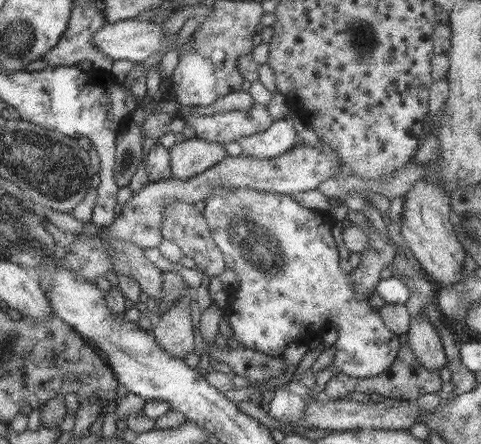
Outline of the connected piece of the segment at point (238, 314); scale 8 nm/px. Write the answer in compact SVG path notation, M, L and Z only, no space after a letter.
M218 188L212 192L212 196L208 196L205 200L206 208L203 211L205 219L208 221L209 229L214 239L214 242L218 245L218 248L222 251L225 258L225 268L228 270L233 270L236 273L236 280L238 280L238 286L233 290L234 293L231 294L231 299L229 300L228 308L230 312L225 312L225 317L227 318L230 328L234 331L233 338L242 344L242 348L252 349L267 356L272 357L282 357L284 349L287 348L288 344L298 341L307 341L310 336L308 331L310 328L315 328L316 333L320 331L321 333L330 326L336 326L338 329L338 340L334 343L334 357L332 359L331 365L333 370L338 370L347 374L349 377L354 378L368 378L371 376L376 376L381 372L384 372L399 355L399 348L401 347L399 336L393 334L382 320L379 311L372 309L368 303L368 299L361 299L357 297L354 292L354 279L351 275L344 274L338 260L338 247L332 237L331 228L333 227L334 220L330 214L319 214L314 212L314 209L304 208L300 206L298 202L290 195L276 195L268 192L256 192L256 190L226 190L226 188Z

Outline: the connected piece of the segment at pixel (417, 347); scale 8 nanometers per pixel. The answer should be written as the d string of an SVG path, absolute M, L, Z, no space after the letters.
M420 311L409 326L408 344L418 362L428 370L440 370L446 366L448 360L442 340L425 312Z

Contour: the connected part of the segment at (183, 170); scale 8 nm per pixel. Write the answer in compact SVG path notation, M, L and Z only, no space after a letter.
M197 138L177 141L169 148L171 176L176 180L186 182L192 176L213 167L224 156L228 155L222 143L208 142Z

